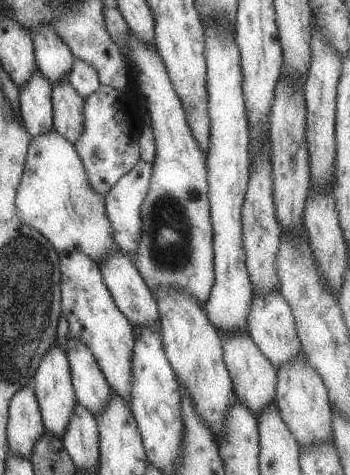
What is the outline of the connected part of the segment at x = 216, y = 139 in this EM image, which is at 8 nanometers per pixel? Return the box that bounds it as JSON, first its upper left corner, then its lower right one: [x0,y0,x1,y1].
[203,20,252,338]

